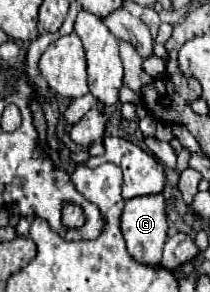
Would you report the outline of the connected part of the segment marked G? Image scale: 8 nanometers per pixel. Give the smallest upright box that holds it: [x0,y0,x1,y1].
[122,194,168,264]

